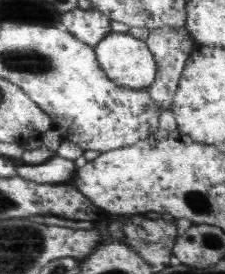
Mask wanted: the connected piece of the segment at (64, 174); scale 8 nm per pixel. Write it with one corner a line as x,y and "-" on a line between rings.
53,156
53,160
18,166
16,176
37,184
59,184
73,178
75,170
77,168
75,168
74,160

